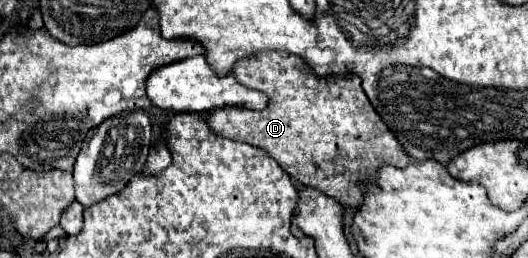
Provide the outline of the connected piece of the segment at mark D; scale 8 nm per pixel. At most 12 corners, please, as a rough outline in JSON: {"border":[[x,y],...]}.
{"border":[[287,51],[231,73],[263,111],[213,109],[209,129],[357,209],[365,179],[411,159],[355,75]]}

